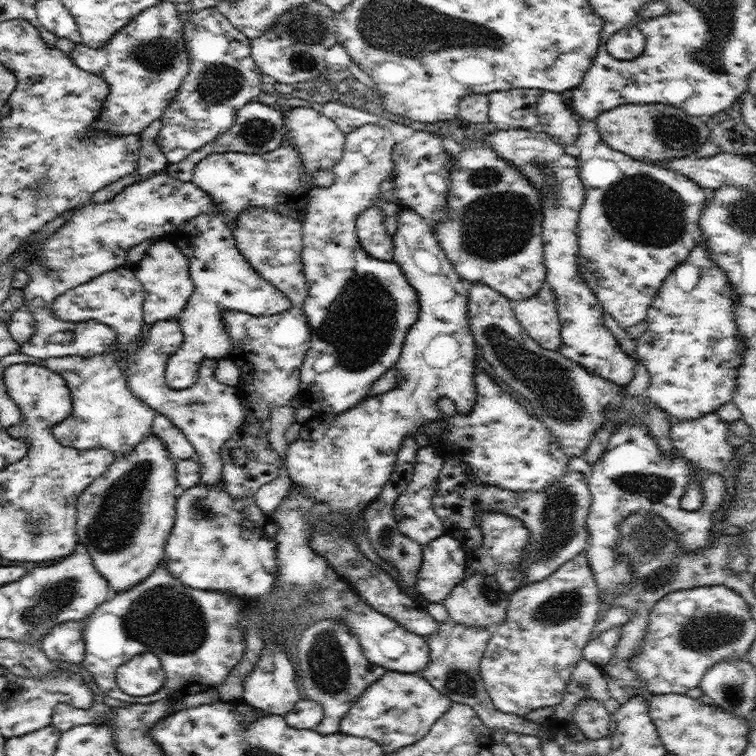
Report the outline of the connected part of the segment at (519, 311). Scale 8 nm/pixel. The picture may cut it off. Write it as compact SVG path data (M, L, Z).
M544 283L530 298L512 304L516 318L535 341L550 351L560 350L562 334L556 296L550 284Z

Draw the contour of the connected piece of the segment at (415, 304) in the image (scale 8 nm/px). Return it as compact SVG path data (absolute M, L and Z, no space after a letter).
M368 123L345 135L345 149L333 168L335 180L329 187L314 186L309 192L308 214L302 225L302 272L308 295L304 314L312 338L301 366L300 390L296 398L303 406L325 413L342 413L363 402L372 385L390 368L395 368L404 346L408 329L418 320L419 296L406 280L402 268L393 260L378 260L361 248L356 232L358 215L376 204L380 185L389 180L394 170L394 134L382 124Z

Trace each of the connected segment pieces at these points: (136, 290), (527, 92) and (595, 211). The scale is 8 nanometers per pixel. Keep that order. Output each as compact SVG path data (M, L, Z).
M124 266L98 275L90 282L58 295L52 301L52 315L55 320L60 321L92 320L110 325L116 331L115 349L110 352L122 363L142 343L146 328L143 319L143 300L144 289L140 280L136 278L135 269Z
M540 89L496 90L487 96L489 99L488 120L496 124L498 129L539 129Z
M577 117L577 121L579 135L574 145L580 150L578 168L585 188L578 223L578 269L605 312L611 314L620 327L628 328L645 320L648 306L653 303L652 299L664 280L688 258L692 248L702 242L704 231L700 227L700 216L709 193L698 183L668 167L634 160L606 146L596 130L595 121L584 117Z

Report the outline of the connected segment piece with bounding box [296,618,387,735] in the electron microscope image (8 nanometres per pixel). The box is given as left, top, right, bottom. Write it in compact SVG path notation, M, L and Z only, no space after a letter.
M328 618L320 620L312 626L302 630L300 641L298 642L298 652L296 652L296 674L298 678L298 687L302 686L302 692L308 700L312 700L321 705L323 708L322 721L314 728L316 732L322 735L334 734L340 730L340 722L348 716L355 702L362 696L370 685L387 671L376 664L372 664L364 652L356 636L348 632L348 626L342 622L342 618Z

